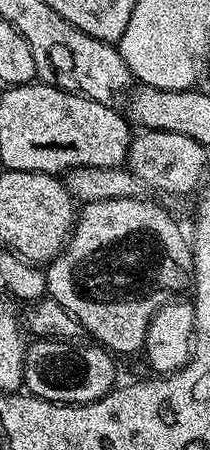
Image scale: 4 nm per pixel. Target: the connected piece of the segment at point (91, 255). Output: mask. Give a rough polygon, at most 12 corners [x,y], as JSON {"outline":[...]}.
{"outline":[[146,196],[85,203],[46,292],[115,355],[189,291],[194,252]]}

